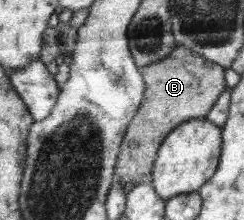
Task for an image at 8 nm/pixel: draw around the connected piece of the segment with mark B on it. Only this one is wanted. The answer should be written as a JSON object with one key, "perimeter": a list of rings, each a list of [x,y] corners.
{"perimeter":[[[177,45],[174,52],[170,53],[170,58],[164,58],[154,66],[141,67],[140,71],[145,79],[145,98],[125,133],[117,158],[115,178],[120,179],[122,184],[138,184],[144,176],[152,174],[162,141],[178,125],[205,117],[217,98],[226,91],[222,65],[210,62],[182,45]]]}

